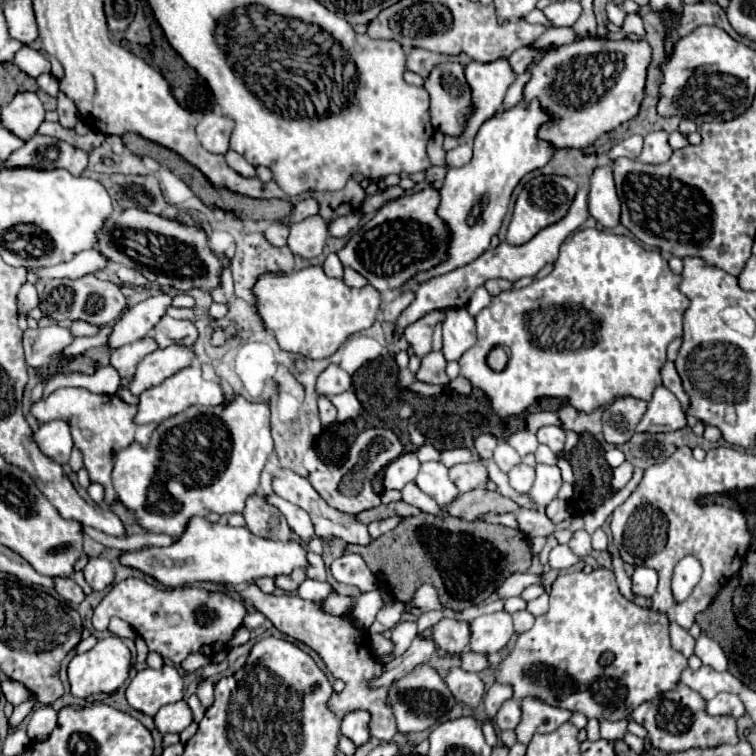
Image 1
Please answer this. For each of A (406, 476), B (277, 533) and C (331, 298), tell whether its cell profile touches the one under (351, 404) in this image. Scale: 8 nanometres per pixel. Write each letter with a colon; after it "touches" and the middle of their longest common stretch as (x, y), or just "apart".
A: apart
B: apart
C: apart

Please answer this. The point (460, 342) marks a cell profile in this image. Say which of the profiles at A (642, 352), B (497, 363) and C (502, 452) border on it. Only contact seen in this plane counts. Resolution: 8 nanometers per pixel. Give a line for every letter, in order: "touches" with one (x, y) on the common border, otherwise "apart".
A: touches (475, 340)
B: apart
C: apart

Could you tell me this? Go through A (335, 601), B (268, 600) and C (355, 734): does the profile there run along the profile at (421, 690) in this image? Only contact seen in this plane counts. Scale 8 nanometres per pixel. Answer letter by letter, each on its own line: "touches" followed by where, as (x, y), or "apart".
A: apart
B: touches (391, 710)
C: apart

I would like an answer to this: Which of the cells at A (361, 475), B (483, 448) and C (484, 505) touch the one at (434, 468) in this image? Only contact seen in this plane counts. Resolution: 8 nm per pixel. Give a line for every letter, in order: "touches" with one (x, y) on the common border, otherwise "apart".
A: apart
B: apart
C: touches (454, 499)

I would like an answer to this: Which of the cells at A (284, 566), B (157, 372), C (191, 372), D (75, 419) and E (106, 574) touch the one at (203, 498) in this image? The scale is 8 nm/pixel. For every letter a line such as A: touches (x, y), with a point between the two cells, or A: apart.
A: touches (188, 521)
B: apart
C: touches (194, 405)
D: touches (120, 451)
E: apart

